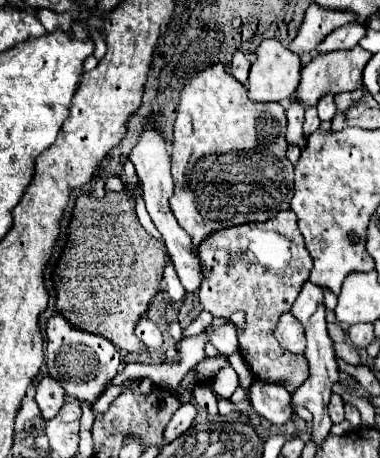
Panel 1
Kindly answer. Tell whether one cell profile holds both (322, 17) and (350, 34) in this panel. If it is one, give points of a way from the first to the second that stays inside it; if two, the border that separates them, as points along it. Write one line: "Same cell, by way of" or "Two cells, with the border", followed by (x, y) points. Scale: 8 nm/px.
Two cells, with the border (315, 52), (318, 44), (321, 44), (322, 40), (325, 40), (325, 37), (330, 35), (330, 32), (346, 24), (356, 22)

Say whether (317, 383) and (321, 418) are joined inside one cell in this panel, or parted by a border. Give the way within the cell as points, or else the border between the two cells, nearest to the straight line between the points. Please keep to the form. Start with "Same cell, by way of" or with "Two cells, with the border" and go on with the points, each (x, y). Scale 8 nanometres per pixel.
Same cell, by way of (319, 401)

